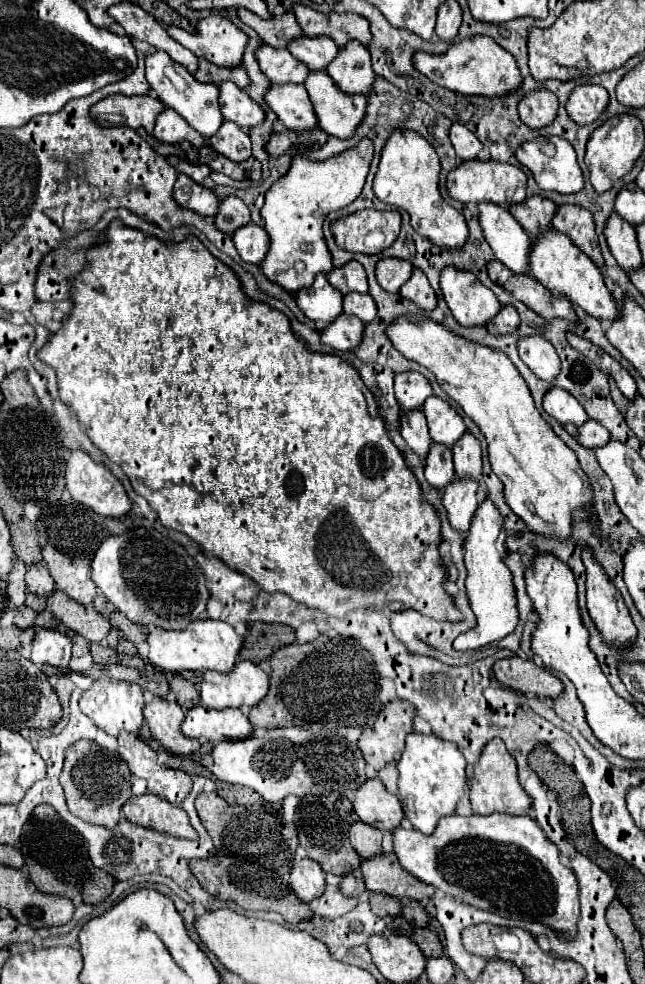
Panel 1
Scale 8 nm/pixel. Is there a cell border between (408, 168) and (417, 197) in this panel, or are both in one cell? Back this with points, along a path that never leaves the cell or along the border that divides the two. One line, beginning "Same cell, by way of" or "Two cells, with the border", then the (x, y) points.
Same cell, by way of (412, 183)

